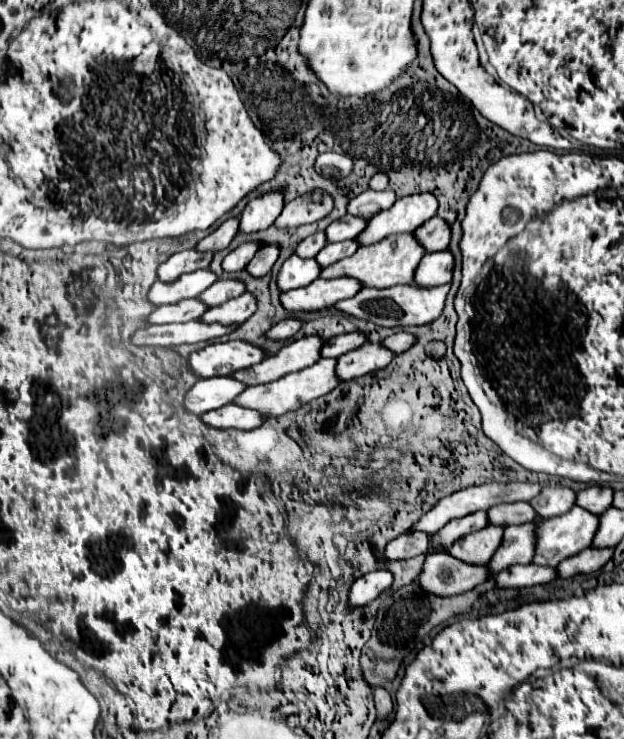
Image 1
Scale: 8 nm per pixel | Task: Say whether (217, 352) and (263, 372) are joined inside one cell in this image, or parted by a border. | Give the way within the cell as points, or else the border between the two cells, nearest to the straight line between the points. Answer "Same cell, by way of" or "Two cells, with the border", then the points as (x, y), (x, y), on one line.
Two cells, with the border (230, 376), (230, 373), (235, 373), (240, 371), (240, 369), (247, 369), (265, 359)

